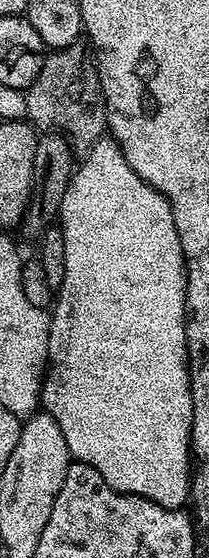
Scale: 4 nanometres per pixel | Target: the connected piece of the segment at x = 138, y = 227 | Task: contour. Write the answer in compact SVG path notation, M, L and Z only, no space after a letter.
M108 135L102 136L87 152L85 152L83 159L84 161L82 162L81 160L79 165L75 168L68 189L64 193L62 207L58 210L57 222L60 224L64 239L64 281L62 286L57 288L56 298L52 303L50 332L48 333L48 370L46 378L42 380L41 406L44 408L45 414L52 416L56 421L56 425L60 425L60 433L64 433L64 441L68 441L71 460L83 463L84 465L92 465L92 469L96 469L96 473L100 473L100 477L104 477L104 481L110 488L114 491L118 491L122 495L139 495L161 507L182 509L187 506L190 498L190 477L192 474L192 456L190 453L190 434L192 433L192 393L190 392L190 369L188 366L188 356L186 354L186 257L182 254L180 237L176 233L176 221L174 220L172 209L170 208L170 202L166 200L159 191L149 187L149 185L136 174L132 167L128 165L127 159L123 156L122 150L120 150L118 143L115 142L114 139Z

